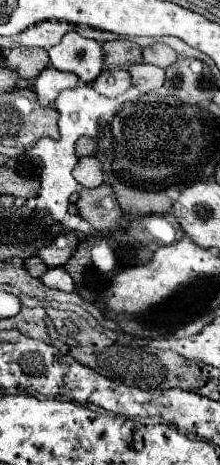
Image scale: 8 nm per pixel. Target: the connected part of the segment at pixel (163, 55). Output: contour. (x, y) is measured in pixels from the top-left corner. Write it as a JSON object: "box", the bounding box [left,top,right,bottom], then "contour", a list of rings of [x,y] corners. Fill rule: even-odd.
{"box":[142,43,178,69],"contour":[[[154,43],[154,45],[146,47],[142,55],[144,55],[146,63],[162,67],[162,69],[166,69],[172,63],[176,63],[176,59],[178,59],[176,51],[172,47],[168,47],[168,45],[164,45],[164,43]]]}

